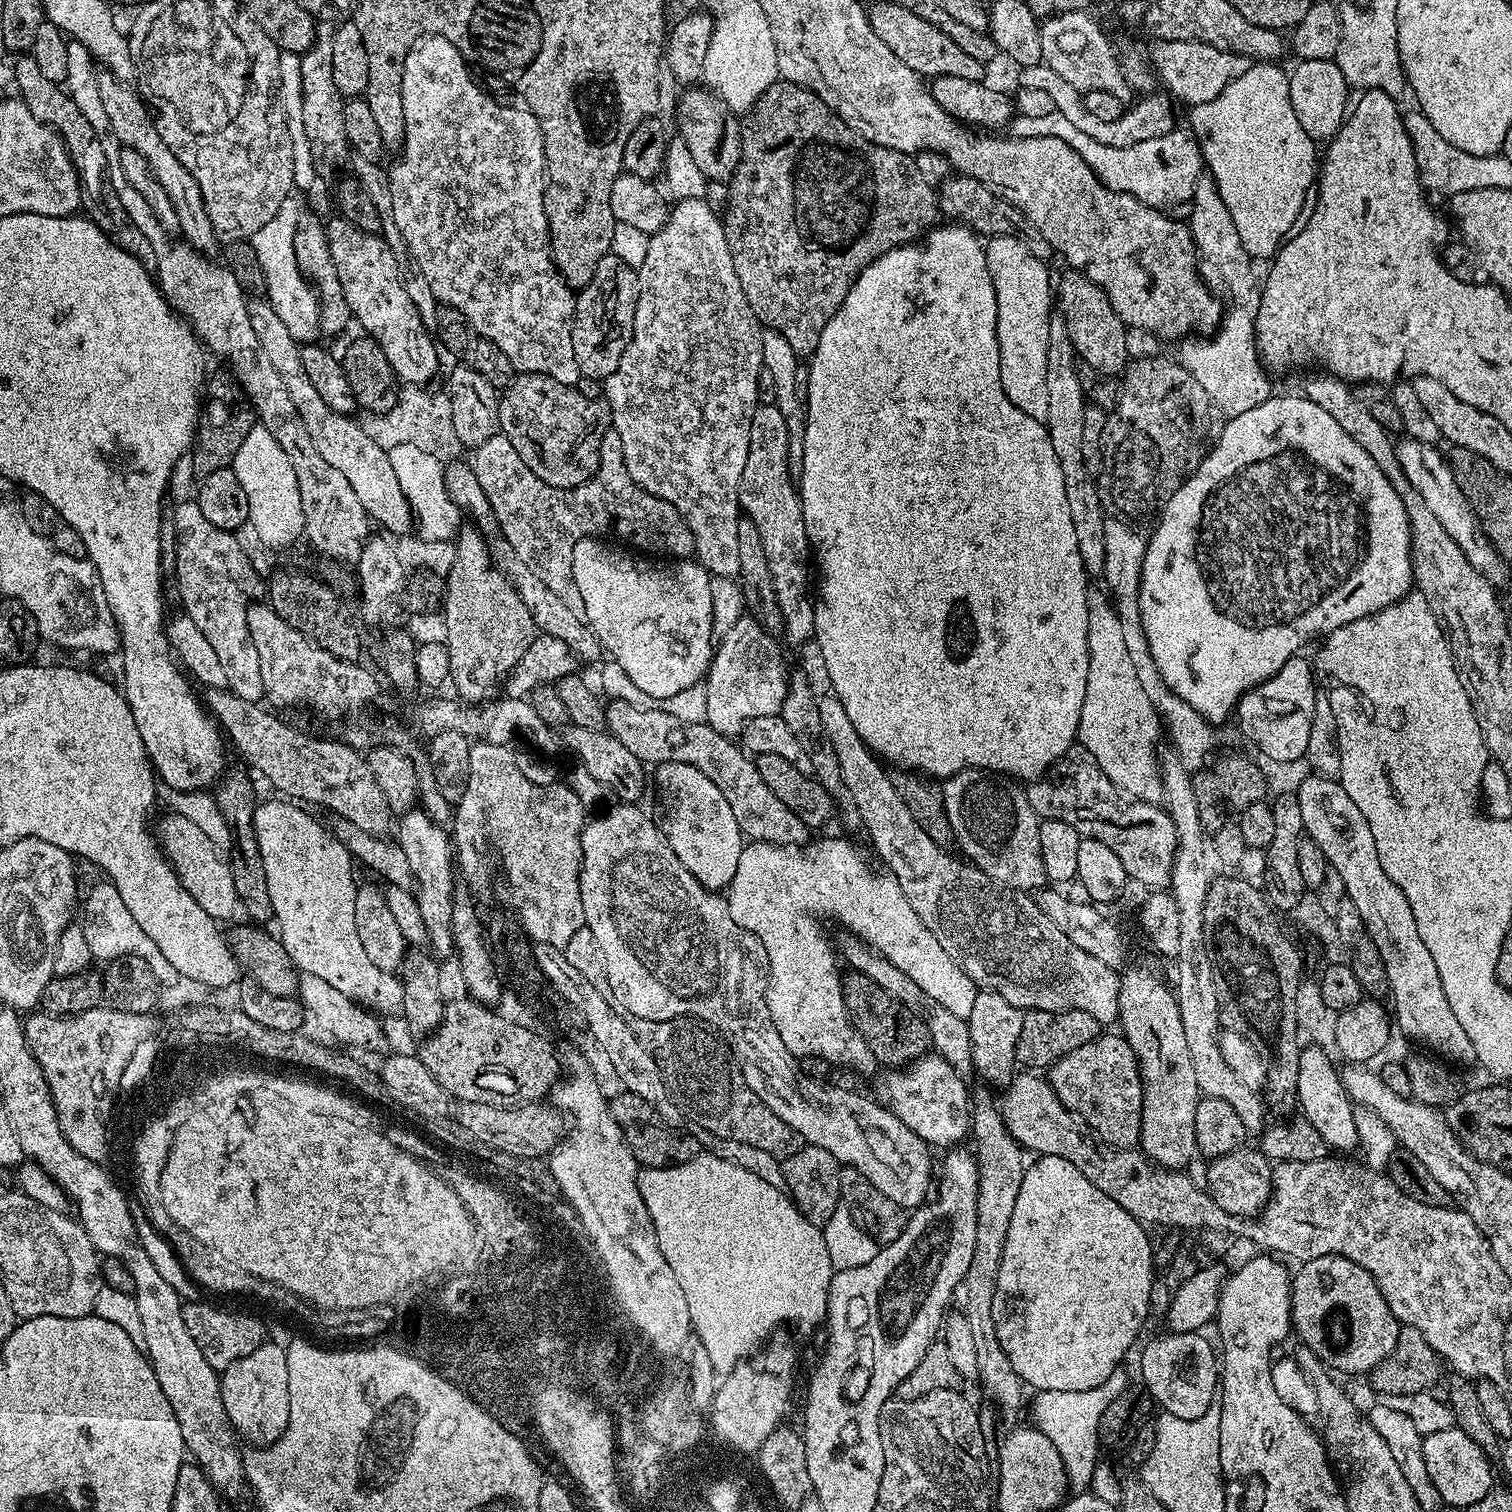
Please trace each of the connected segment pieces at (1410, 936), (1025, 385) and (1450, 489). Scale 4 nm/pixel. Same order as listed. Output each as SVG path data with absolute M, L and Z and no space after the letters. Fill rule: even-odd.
M1308 774L1308 777L1294 788L1298 798L1298 806L1302 806L1302 822L1307 839L1318 842L1322 854L1326 854L1329 868L1333 868L1342 878L1345 886L1344 895L1355 905L1358 914L1364 919L1364 932L1367 939L1378 946L1378 954L1382 954L1382 966L1386 966L1386 978L1390 989L1390 1000L1396 1003L1394 1008L1394 1024L1412 1040L1425 1044L1429 1053L1443 1058L1445 1061L1457 1060L1460 1064L1472 1064L1475 1061L1475 1046L1477 1041L1473 1033L1465 1024L1458 1022L1458 1014L1450 1010L1450 1002L1446 1002L1446 990L1442 990L1442 978L1438 978L1438 966L1434 966L1434 958L1426 944L1422 942L1422 934L1418 934L1418 922L1414 922L1414 910L1406 902L1406 894L1398 890L1394 878L1382 870L1382 862L1378 862L1378 846L1374 846L1374 834L1370 834L1370 822L1362 818L1362 810L1354 806L1350 794L1340 784L1339 779L1331 776L1317 776Z
M1013 236L991 237L984 244L984 253L998 302L996 333L1002 390L1006 390L1006 398L1010 398L1018 410L1044 421L1047 413L1046 350L1054 315L1054 280L1048 277L1049 265L1034 258L1034 254Z
M1407 438L1401 439L1401 441L1396 444L1396 457L1404 472L1405 480L1418 494L1422 494L1426 506L1430 506L1430 510L1437 515L1438 522L1442 522L1442 526L1450 534L1450 538L1454 538L1454 542L1458 542L1462 554L1466 554L1466 558L1470 562L1470 566L1474 566L1474 570L1482 573L1493 585L1500 586L1510 572L1509 565L1504 563L1504 559L1496 553L1496 548L1481 530L1480 520L1474 514L1466 496L1462 494L1445 453L1439 452L1441 449L1434 444L1423 444Z

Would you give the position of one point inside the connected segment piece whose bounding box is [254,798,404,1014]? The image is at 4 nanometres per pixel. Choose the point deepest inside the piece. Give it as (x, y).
(309, 872)

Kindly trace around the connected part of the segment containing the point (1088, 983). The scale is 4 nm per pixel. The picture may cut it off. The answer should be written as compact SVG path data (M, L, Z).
M835 694L827 695L819 697L818 715L822 717L822 726L826 730L826 738L830 738L830 746L834 746L834 755L842 770L842 782L846 782L846 790L850 790L850 798L854 798L854 806L864 823L863 831L868 832L881 862L885 864L883 867L898 882L914 914L918 914L926 930L938 938L938 948L950 954L950 958L972 979L973 984L989 992L1002 994L1006 1002L1022 1010L1086 1010L1094 1014L1101 1026L1108 1026L1111 1020L1115 1021L1120 1014L1120 976L1117 969L1106 966L1106 962L1098 962L1094 954L1086 954L1086 950L1074 946L1074 942L1070 942L1070 938L1066 938L1066 934L1062 934L1062 930L1058 930L1058 926L1054 926L1054 922L1042 914L1039 903L1029 893L1003 888L967 859L955 860L948 850L935 844L926 830L914 822L910 810L906 810L906 802L898 798L898 790L894 790L889 769L864 743L858 730L854 730L854 722L850 722L846 710L842 710L842 702Z

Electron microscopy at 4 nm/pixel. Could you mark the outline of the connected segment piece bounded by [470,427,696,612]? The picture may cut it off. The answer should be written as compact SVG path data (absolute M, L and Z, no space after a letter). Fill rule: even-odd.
M610 427L602 434L596 475L577 488L555 488L542 482L542 478L522 462L518 450L510 446L503 434L482 442L471 456L472 473L478 478L478 486L486 490L492 512L500 523L500 532L510 546L514 546L514 554L518 554L518 558L522 558L522 562L526 562L526 566L530 566L530 570L570 606L570 610L580 612L582 608L572 573L574 546L578 546L580 540L621 536L625 545L633 544L628 546L641 548L636 550L656 558L693 555L696 539L679 510L645 488L639 488L634 478L630 478L622 454L622 438L618 438L616 428Z

